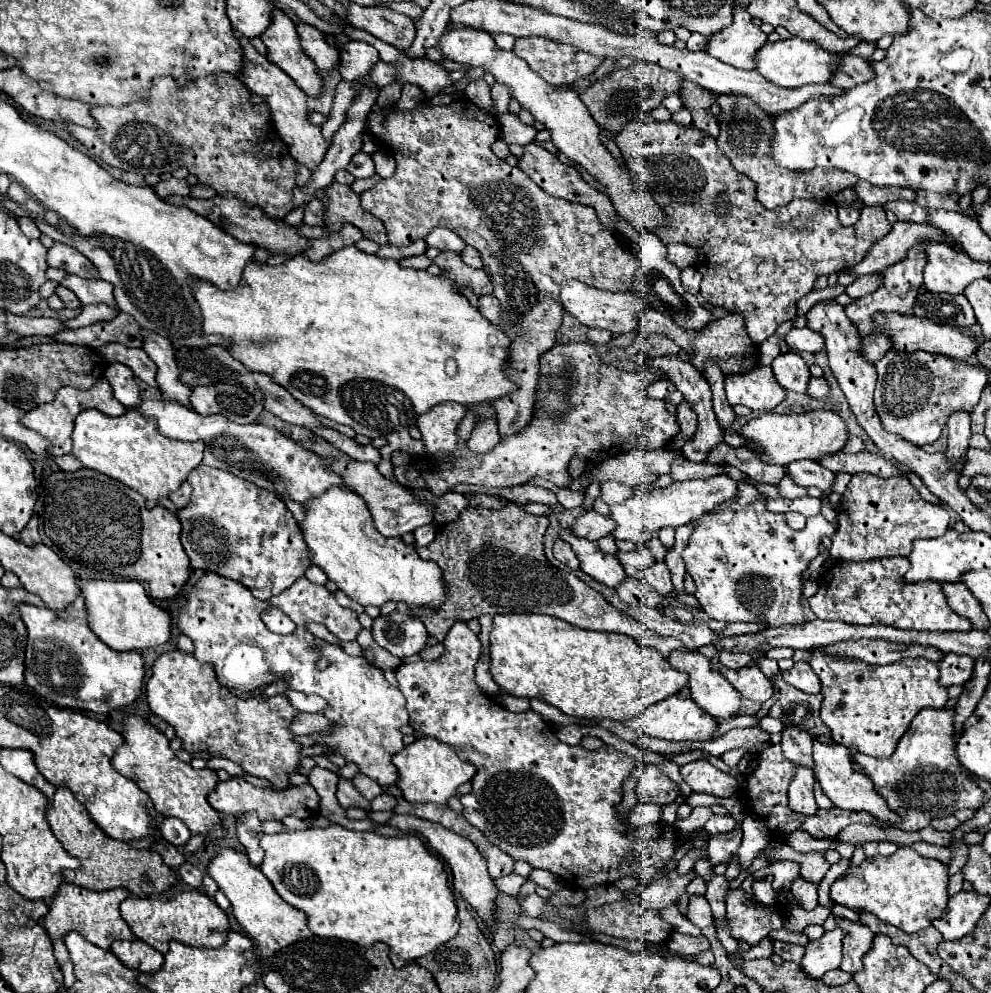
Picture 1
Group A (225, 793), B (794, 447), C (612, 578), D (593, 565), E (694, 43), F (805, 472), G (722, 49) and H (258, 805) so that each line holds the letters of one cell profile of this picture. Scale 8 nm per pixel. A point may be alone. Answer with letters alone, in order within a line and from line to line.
A H
B
C D
E
F
G

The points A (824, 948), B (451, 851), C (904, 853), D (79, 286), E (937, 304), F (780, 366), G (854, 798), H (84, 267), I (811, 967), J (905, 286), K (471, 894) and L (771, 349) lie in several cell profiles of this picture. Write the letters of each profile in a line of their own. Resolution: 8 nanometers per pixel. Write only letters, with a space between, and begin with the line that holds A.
A I
B K
C
D
E
F
G
H
J
L

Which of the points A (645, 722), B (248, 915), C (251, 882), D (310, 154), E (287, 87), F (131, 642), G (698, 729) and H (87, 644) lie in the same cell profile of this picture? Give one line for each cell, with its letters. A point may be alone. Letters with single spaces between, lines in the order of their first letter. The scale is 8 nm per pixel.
A G
B C
D E
F
H

